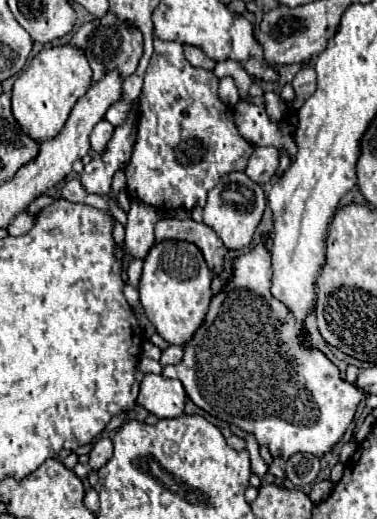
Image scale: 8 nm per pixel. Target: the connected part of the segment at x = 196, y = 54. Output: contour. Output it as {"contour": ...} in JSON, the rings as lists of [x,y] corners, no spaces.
{"contour":[[[184,45],[184,53],[186,53],[186,59],[188,59],[194,67],[202,67],[202,69],[208,69],[208,71],[214,69],[214,61],[212,61],[208,55],[204,55],[198,47]]]}

